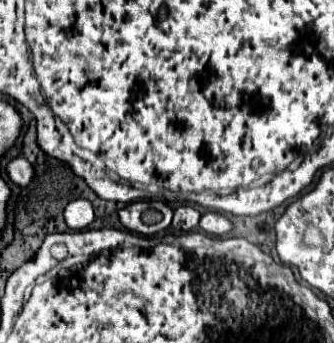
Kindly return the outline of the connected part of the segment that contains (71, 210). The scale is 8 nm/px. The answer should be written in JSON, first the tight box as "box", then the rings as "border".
{"box":[64,199,94,231],"border":[[[76,199],[76,201],[68,203],[64,209],[64,219],[66,219],[66,225],[74,231],[86,229],[94,221],[92,203],[86,199]]]}

